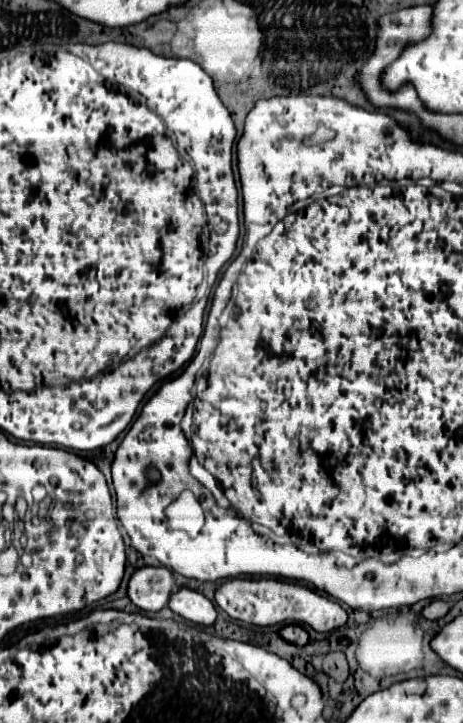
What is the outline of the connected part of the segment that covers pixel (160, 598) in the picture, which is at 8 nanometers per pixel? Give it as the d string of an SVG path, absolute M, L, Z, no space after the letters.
M167 567L137 569L127 587L129 599L143 611L161 611L173 591L173 575Z

